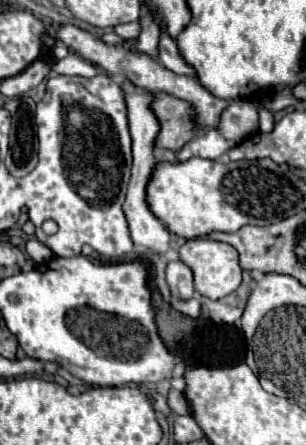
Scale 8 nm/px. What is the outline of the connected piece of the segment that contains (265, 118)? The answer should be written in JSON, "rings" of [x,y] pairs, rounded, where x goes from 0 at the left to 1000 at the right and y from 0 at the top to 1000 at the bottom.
{"rings":[[[850,243],[850,297],[882,297],[895,288],[895,252],[876,243]]]}

